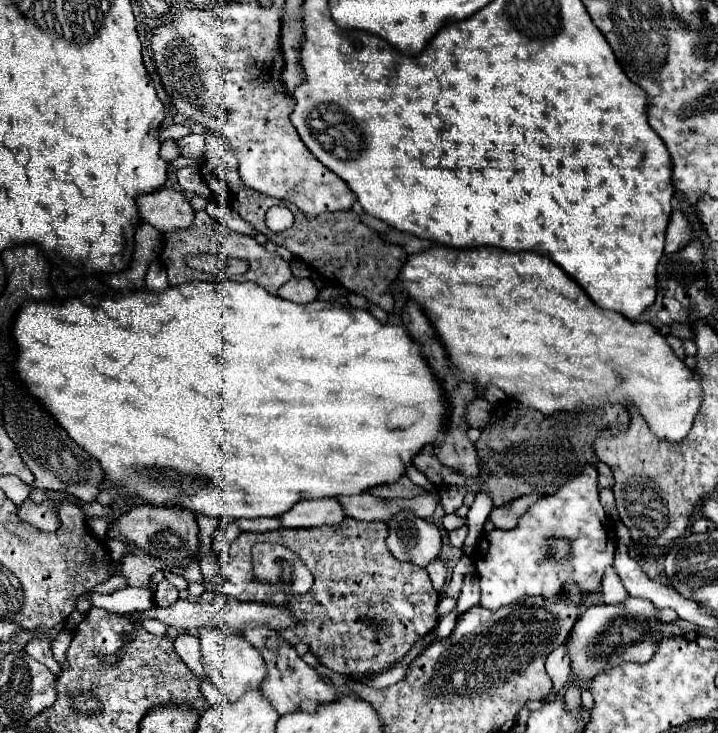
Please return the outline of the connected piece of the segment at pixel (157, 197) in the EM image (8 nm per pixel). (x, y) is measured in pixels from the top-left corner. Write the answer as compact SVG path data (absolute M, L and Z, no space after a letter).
M160 189L140 195L136 201L142 221L150 223L160 233L188 229L194 223L194 209L182 191Z

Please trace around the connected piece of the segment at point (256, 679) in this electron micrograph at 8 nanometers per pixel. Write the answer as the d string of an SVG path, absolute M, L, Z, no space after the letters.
M204 629L200 631L200 649L202 649L202 665L208 673L208 677L214 681L218 691L224 697L224 703L238 701L246 691L260 689L266 681L266 663L262 661L262 655L258 649L246 645L242 641L242 635L238 633L224 633L220 629Z

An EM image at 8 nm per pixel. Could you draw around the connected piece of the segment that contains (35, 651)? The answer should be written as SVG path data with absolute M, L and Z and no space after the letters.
M40 635L38 639L32 639L28 645L26 645L26 653L30 655L30 657L34 657L36 661L40 661L40 663L44 663L56 677L60 675L60 665L56 663L56 659L54 659L54 655L52 655L52 639L50 637L46 637L46 635Z

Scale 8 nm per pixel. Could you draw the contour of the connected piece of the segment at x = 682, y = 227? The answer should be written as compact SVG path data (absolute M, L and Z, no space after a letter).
M674 211L668 231L666 231L666 253L676 253L678 249L684 249L690 241L692 233L690 233L690 223L686 219L686 215L682 211Z

